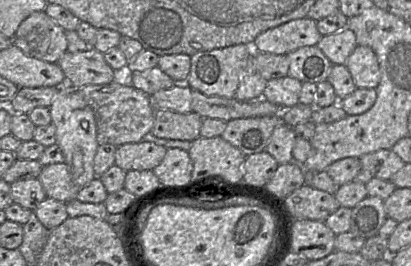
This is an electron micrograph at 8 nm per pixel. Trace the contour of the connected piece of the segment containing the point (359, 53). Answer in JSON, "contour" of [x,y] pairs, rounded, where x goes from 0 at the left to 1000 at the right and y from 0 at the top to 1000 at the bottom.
{"contour":[[[869,169],[839,244],[869,331],[915,335],[925,308],[925,248],[900,177]]]}

